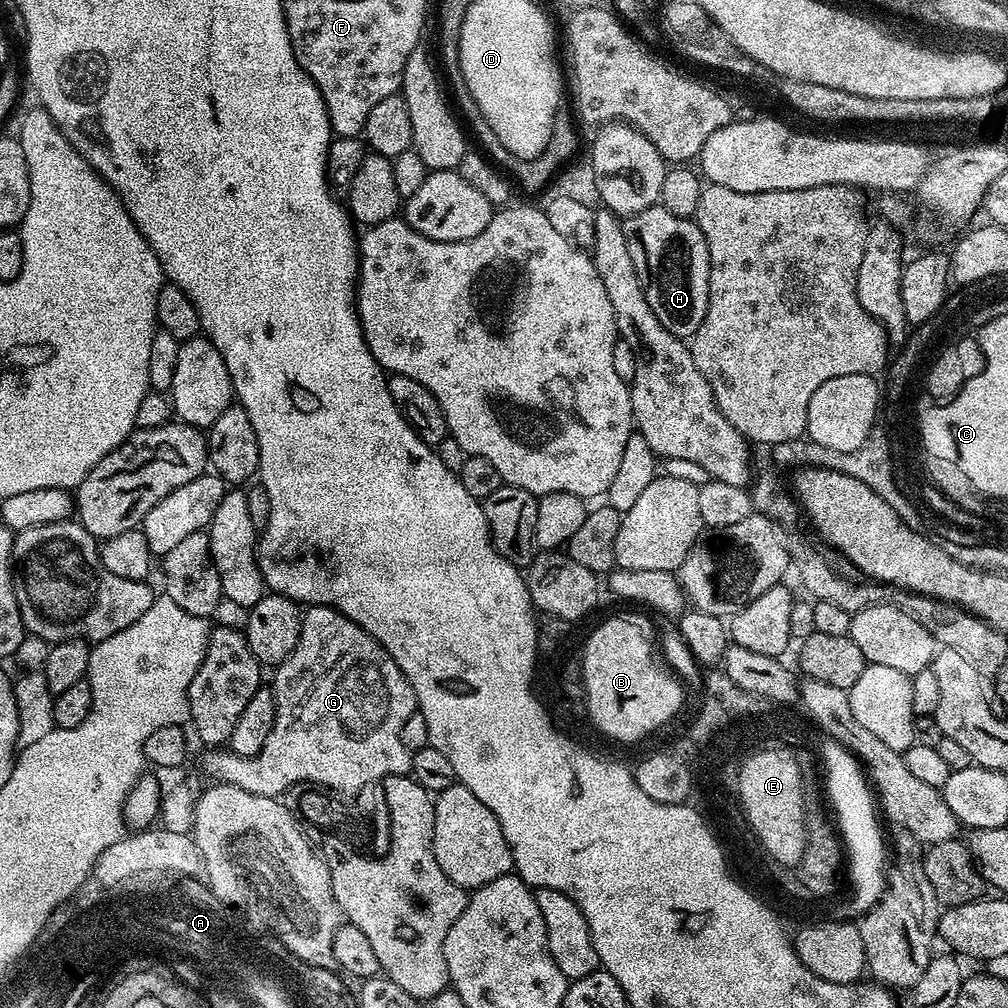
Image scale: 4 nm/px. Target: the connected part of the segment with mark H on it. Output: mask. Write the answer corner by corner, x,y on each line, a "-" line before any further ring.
659,206
627,217
623,225
626,247
630,250
630,258
634,258
634,270
638,270
638,278
642,282
646,302
650,302
650,310
658,314
658,322
662,322
662,326
666,326
670,334
690,338
696,333
698,326
702,326
702,318
706,318
710,290
710,254
702,230
696,225
695,219
678,218
678,214
670,214
670,210

